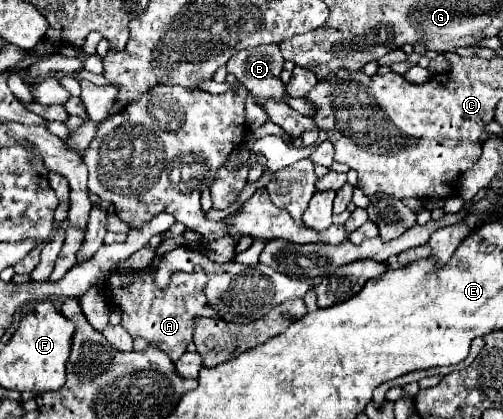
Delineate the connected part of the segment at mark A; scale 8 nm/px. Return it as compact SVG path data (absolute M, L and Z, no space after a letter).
M152 265L142 271L130 271L130 273L112 273L110 287L106 291L112 305L120 309L122 321L120 325L136 339L146 339L148 343L154 343L160 351L164 351L172 361L178 361L182 353L186 351L188 343L192 343L194 335L194 319L198 317L216 317L220 319L218 311L208 303L208 297L204 295L204 287L208 283L208 277L202 267L194 267L192 273L176 271L170 277L170 283L166 289L160 289L154 283L154 273L158 265Z

